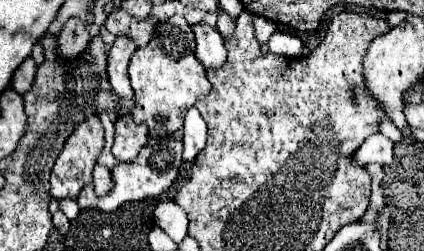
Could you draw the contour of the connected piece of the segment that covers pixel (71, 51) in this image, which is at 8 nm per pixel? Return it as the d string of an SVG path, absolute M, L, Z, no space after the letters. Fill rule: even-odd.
M72 17L64 23L58 35L58 53L62 59L74 59L78 53L86 49L88 41L90 41L90 33L86 29L86 23Z

